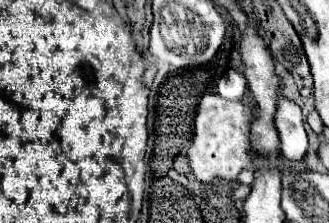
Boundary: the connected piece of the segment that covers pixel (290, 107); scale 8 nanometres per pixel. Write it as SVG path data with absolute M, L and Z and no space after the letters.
M278 95L274 125L280 137L280 151L284 153L284 157L288 157L290 161L302 159L308 149L308 139L300 105L284 95Z

